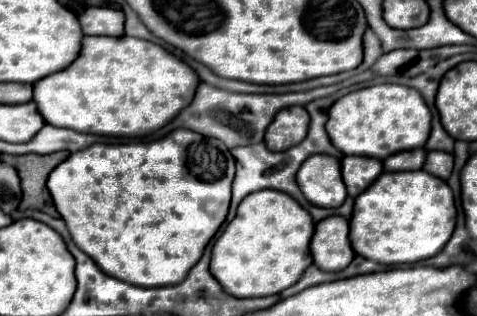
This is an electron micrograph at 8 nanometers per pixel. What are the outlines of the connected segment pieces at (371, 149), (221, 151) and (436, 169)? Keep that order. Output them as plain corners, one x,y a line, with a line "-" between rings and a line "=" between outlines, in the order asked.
383,83
367,89
359,89
347,93
337,99
329,111
327,133
331,143
343,155
367,155
385,159
399,151
409,151
423,147
429,139
431,131
431,111
421,97
421,93
413,87
=
175,129
159,141
121,145
95,143
75,151
51,171
47,187
75,245
87,251
107,275
131,285
161,287
181,283
189,269
201,259
203,249
227,217
233,177
235,159
225,143
189,129
=
429,151
423,169
431,175
439,175
439,179
449,179
453,171
453,155
445,151

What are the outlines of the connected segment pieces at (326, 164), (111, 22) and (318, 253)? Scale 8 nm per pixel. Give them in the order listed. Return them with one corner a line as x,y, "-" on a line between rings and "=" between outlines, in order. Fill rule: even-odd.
311,155
299,169
299,187
317,207
339,207
347,199
341,161
333,155
=
87,7
77,19
85,35
111,35
111,37
123,35
125,17
117,9
=
333,215
319,221
311,239
311,255
313,263
323,271
345,269
355,257
349,239
349,219

